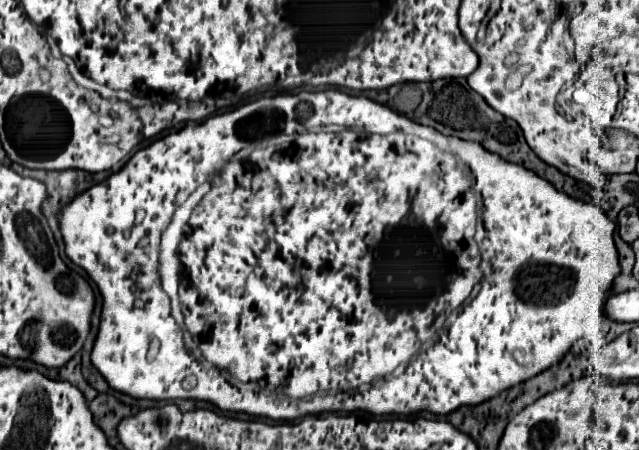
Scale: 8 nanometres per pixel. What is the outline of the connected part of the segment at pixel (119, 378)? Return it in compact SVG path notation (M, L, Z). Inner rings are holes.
M336 88L302 91L297 94L280 94L274 98L258 98L258 100L244 104L236 110L212 115L202 124L184 126L180 132L168 134L168 136L152 142L150 146L138 150L122 166L122 170L110 174L102 184L92 186L82 194L76 194L68 204L64 204L60 208L56 218L58 218L60 232L62 232L66 256L76 266L80 266L88 272L88 276L96 282L96 286L102 294L102 316L100 316L100 326L98 326L98 334L94 340L90 360L100 370L100 374L106 378L110 388L114 388L122 394L128 394L132 398L146 398L146 400L178 400L178 398L190 400L192 398L192 400L210 402L224 412L244 412L250 416L262 416L262 418L272 418L272 420L296 420L296 418L302 418L306 414L354 412L354 410L364 410L370 414L406 414L406 416L410 416L414 412L432 412L432 414L442 416L442 414L450 414L450 412L458 410L460 406L474 406L474 404L486 402L488 398L498 396L502 390L508 390L514 384L520 384L520 382L552 368L554 364L558 364L564 358L564 354L570 350L570 346L588 332L590 324L594 324L602 318L604 298L606 298L608 290L612 288L616 276L620 274L620 262L618 262L618 252L616 252L616 244L614 244L616 224L602 212L600 206L588 204L582 200L574 200L574 198L566 196L564 192L558 192L548 180L536 176L532 170L526 170L524 166L506 162L498 154L484 150L476 142L464 142L458 138L448 138L448 136L436 132L434 128L416 124L416 122L408 120L406 116L392 112L384 104L378 104L378 102L362 95L350 96L350 94ZM322 124L340 124L340 126L344 126L344 130L338 134L334 134L334 132L310 132ZM282 134L286 134L282 138L286 142L278 140L278 142L274 142L274 146L265 145L265 143L271 143L272 136L276 138ZM230 158L232 164L236 162L240 165L232 166L228 163L226 166L226 162ZM456 158L460 160L460 166L470 168L472 182L464 174L464 170L456 164ZM204 182L210 182L212 188L200 200L200 204L194 208L192 216L188 220L188 232L182 236L180 246L178 246L178 256L180 256L182 272L184 272L184 276L180 276L178 296L180 296L180 304L182 304L182 314L188 320L188 332L192 336L204 338L198 348L202 352L202 358L212 364L208 368L202 366L196 358L192 358L182 348L182 328L170 316L170 300L162 292L160 278L156 272L158 270L160 232L168 226L174 210L180 204L184 204L184 200L190 196L190 192L194 192ZM460 300L462 302L466 300L462 308L458 304ZM436 332L440 332L438 342L434 346L430 346L428 350L420 352L422 344L432 340ZM402 362L408 364L406 372L396 376L396 378L388 378L388 374L392 374ZM222 372L230 374L232 378L236 378L242 384L254 382L264 390L254 392L254 390L236 388L226 380Z

